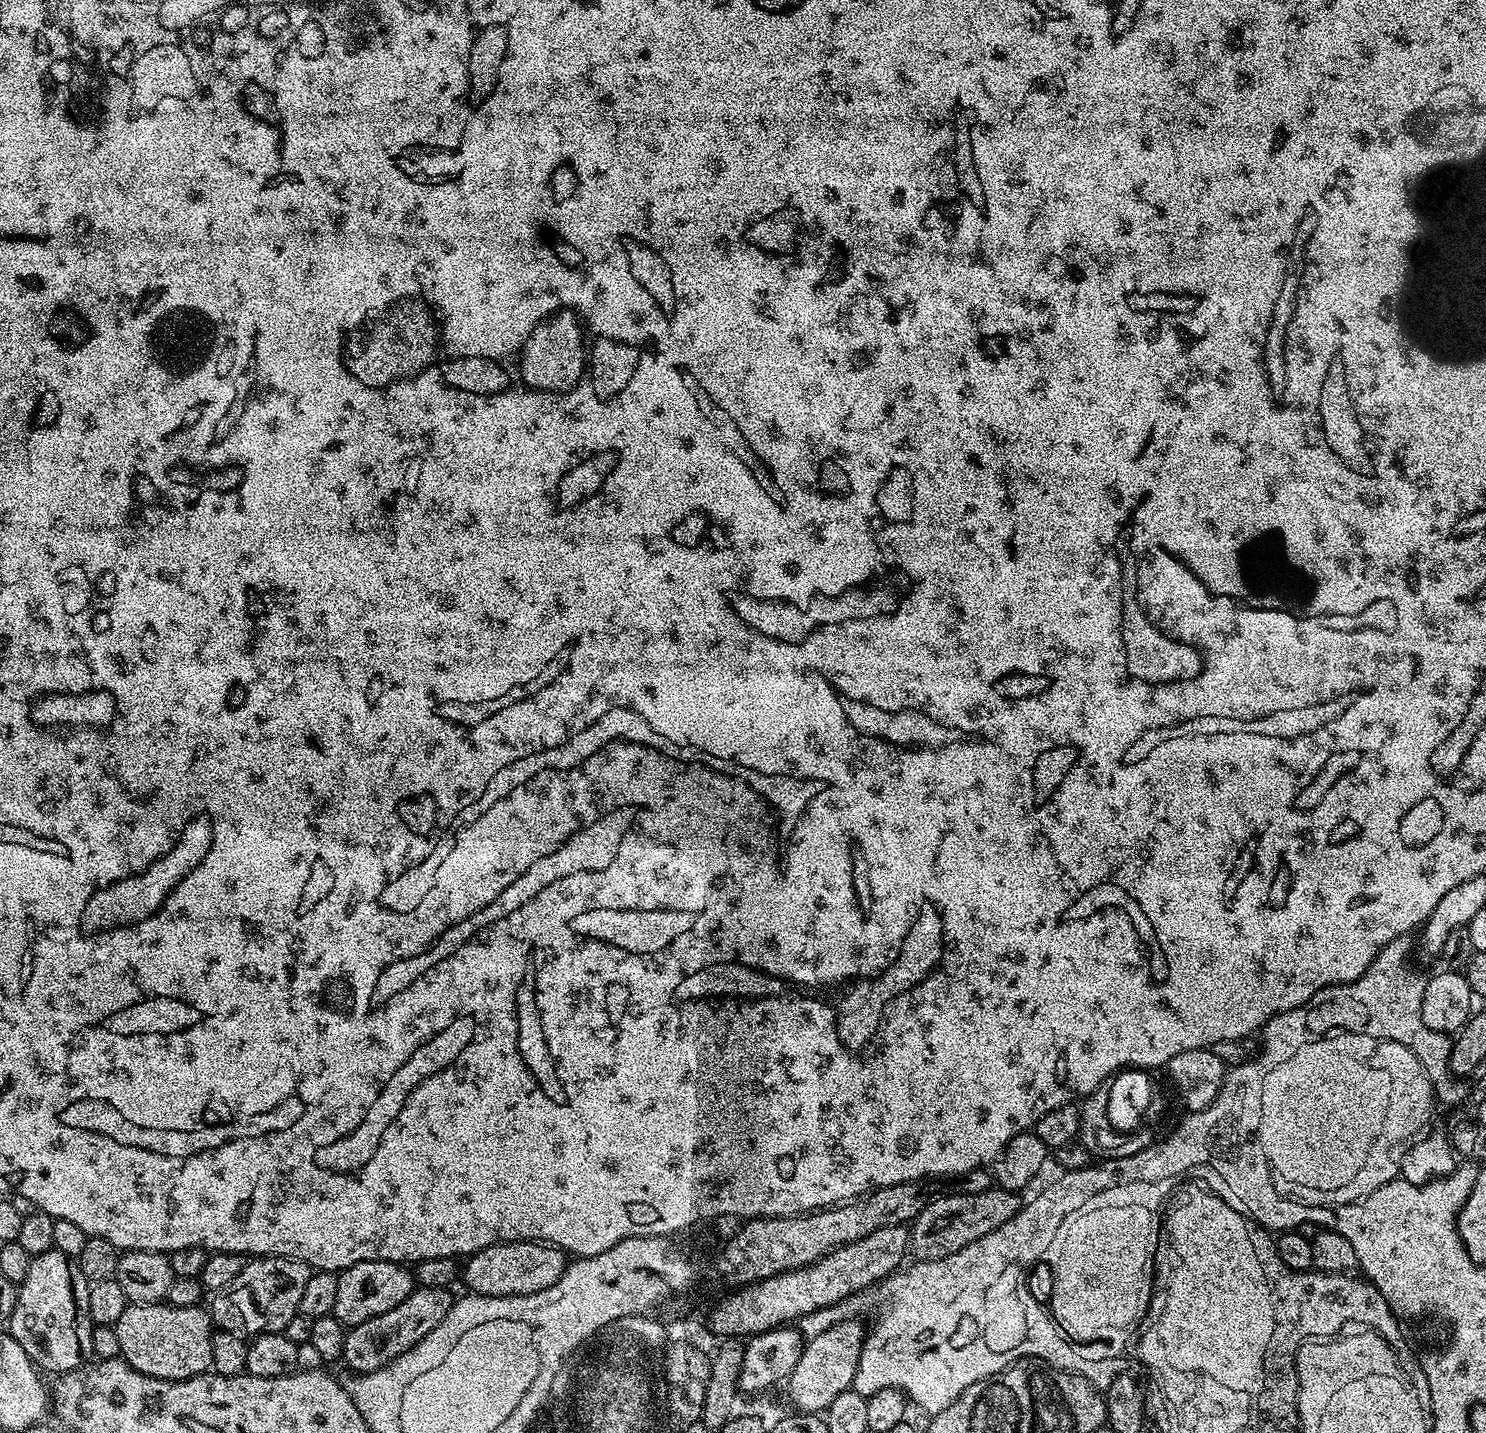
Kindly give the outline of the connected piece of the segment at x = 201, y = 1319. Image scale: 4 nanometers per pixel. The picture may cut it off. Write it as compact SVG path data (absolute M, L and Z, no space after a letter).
M167 1302L129 1304L114 1325L118 1334L120 1356L134 1370L150 1378L189 1380L211 1369L210 1342L214 1325L203 1307L183 1308Z

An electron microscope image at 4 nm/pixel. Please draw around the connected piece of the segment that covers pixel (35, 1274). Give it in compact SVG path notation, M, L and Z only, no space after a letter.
M57 1248L33 1256L26 1278L17 1287L17 1305L6 1328L37 1369L55 1374L72 1372L92 1356L94 1325L90 1318L88 1285L79 1263Z

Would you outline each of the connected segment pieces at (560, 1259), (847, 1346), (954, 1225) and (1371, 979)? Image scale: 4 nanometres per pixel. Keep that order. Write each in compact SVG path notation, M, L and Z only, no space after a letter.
M517 1240L491 1244L472 1253L463 1261L462 1280L464 1276L464 1284L468 1287L465 1289L477 1296L525 1296L554 1286L554 1282L562 1278L565 1267L564 1249L535 1240Z
M842 1318L817 1336L811 1337L798 1358L798 1366L788 1375L786 1389L788 1400L800 1414L820 1414L838 1398L838 1394L849 1391L856 1377L856 1364L860 1361L860 1351L866 1335L865 1325L856 1320Z
M993 1186L982 1194L957 1190L953 1196L939 1196L929 1200L922 1214L918 1214L910 1225L910 1248L916 1260L945 1260L958 1254L958 1250L1010 1222L1010 1218L1018 1215L1022 1207L1020 1192L1007 1192L999 1186Z
M1399 936L1387 944L1374 958L1374 962L1354 982L1334 984L1330 988L1318 990L1302 1006L1294 1010L1279 1012L1270 1018L1262 1029L1262 1044L1270 1044L1270 1050L1276 1054L1278 1040L1295 1041L1298 1032L1309 1032L1311 1028L1322 1031L1320 1024L1312 1026L1310 1022L1333 1022L1337 1028L1357 1028L1365 1035L1382 1038L1390 1042L1402 1042L1422 1062L1428 1072L1430 1082L1436 1084L1441 1094L1447 1093L1450 1073L1448 1056L1452 1053L1452 1040L1445 1033L1430 1030L1422 1022L1422 994L1425 977L1412 972L1408 965L1408 951L1411 950L1411 939Z

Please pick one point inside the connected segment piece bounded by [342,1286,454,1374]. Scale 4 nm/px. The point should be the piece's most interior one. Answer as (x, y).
(373, 1344)

